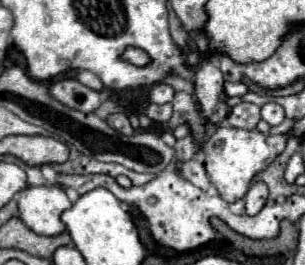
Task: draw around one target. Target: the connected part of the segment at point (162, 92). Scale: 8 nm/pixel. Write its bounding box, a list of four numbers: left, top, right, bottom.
[150,82,174,104]

